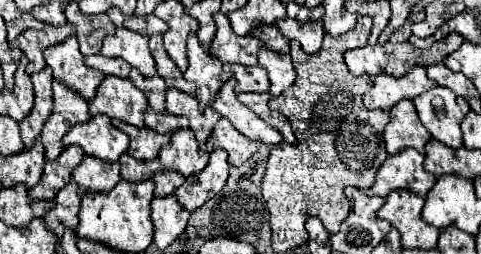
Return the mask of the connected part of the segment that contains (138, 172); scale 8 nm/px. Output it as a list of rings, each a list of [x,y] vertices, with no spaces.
[[[123,154],[119,158],[121,164],[121,178],[127,182],[143,182],[153,178],[153,174],[161,172],[161,162],[159,158],[155,160],[135,160],[129,154]]]

